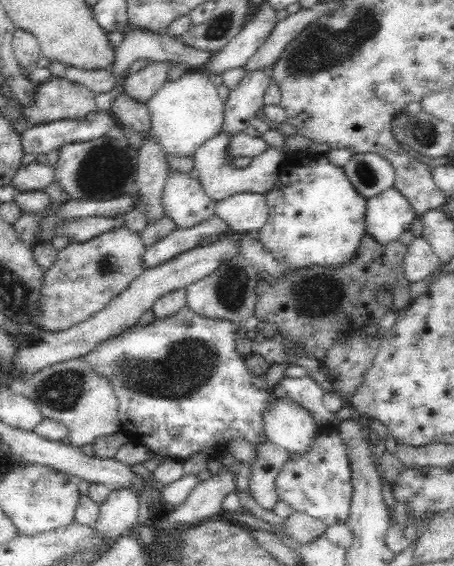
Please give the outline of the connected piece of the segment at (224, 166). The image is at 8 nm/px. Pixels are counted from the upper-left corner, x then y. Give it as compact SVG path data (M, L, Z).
M222 132L217 134L214 138L210 138L202 144L194 154L194 172L198 174L203 189L213 201L228 198L228 196L240 192L266 194L268 190L272 190L276 186L279 172L285 162L283 160L284 154L270 147L264 154L253 158L249 166L239 168L234 165L234 157L228 153L228 146L230 146L234 136L236 136L236 133Z

